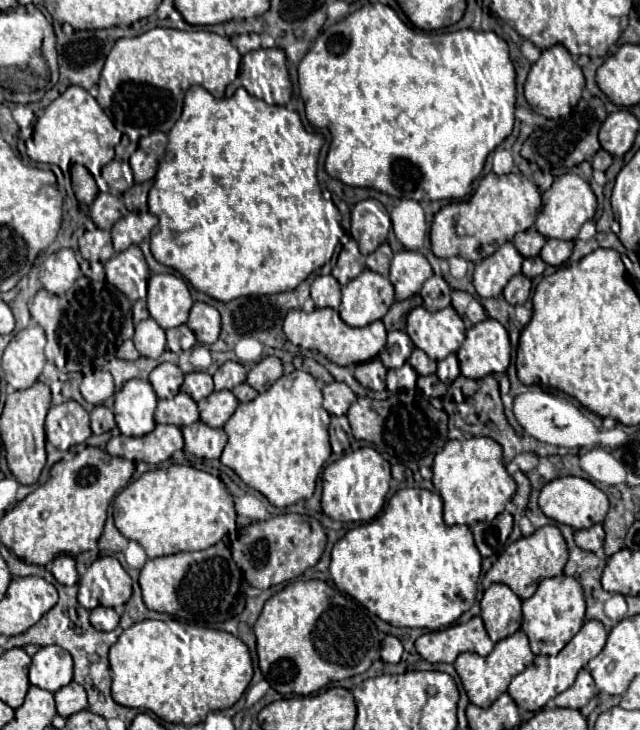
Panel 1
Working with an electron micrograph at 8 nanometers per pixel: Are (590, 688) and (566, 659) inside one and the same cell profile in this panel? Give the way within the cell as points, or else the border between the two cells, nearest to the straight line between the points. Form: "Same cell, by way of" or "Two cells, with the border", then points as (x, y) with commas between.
Two cells, with the border (551, 703), (560, 693), (563, 693), (568, 687), (573, 685), (578, 673), (582, 669), (587, 668)

